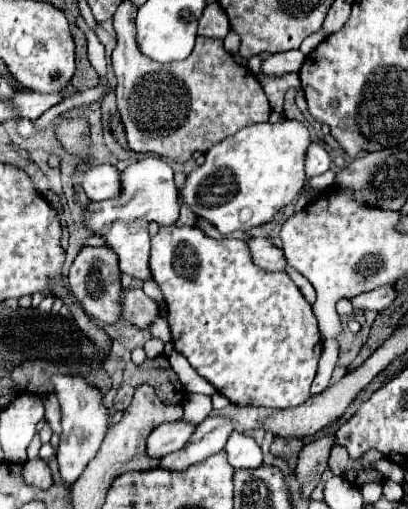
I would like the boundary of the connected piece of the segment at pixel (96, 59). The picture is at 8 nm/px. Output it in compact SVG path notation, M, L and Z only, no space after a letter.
M79 16L77 18L77 26L85 32L85 36L87 36L87 46L89 46L89 60L91 60L91 64L93 64L93 68L97 70L97 74L99 76L105 76L105 68L107 68L107 62L105 62L105 52L101 50L101 42L97 40L97 36L95 36L95 32L87 26L87 22Z

